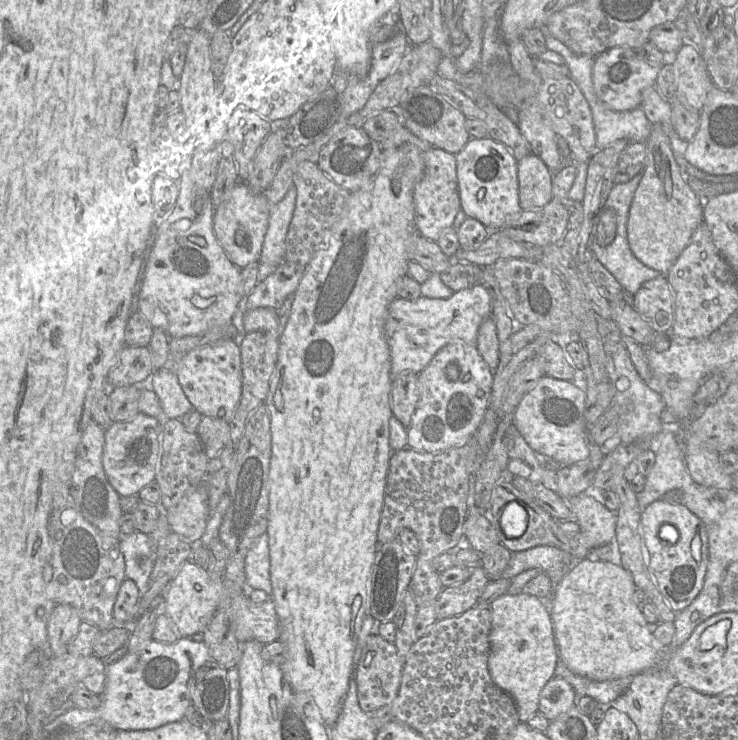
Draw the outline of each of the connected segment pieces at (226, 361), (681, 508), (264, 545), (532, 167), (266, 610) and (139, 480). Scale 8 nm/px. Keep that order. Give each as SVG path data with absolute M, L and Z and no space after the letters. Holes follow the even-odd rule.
M221 339L187 352L175 363L174 373L195 410L202 416L218 417L227 423L230 422L242 392L241 355L238 339Z
M660 498L642 509L640 530L648 552L649 571L659 592L675 613L682 611L694 600L703 587L708 564L708 536L704 524L683 504L671 504ZM662 525L671 525L677 530L678 539L674 544L665 544L660 540L659 529Z
M267 532L255 539L249 547L244 569L248 588L263 590L267 595L272 595Z
M534 154L517 163L519 205L521 210L539 210L552 198L553 174Z
M239 594L234 599L232 616L236 638L240 644L255 640L267 645L279 639L280 624L271 598L255 604L247 594Z
M138 412L131 420L111 422L104 430L102 464L108 481L120 496L137 495L145 485L155 480L162 421L162 419Z

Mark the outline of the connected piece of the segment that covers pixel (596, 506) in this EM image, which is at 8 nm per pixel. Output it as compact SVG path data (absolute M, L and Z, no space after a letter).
M589 493L574 496L567 502L572 517L580 526L579 533L570 536L577 541L577 547L568 554L572 559L585 559L592 549L615 541L616 513L607 509Z

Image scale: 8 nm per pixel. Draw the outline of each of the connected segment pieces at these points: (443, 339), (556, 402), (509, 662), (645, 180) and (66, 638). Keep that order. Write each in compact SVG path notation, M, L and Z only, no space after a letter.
M481 284L454 292L445 299L423 296L415 300L395 298L388 306L385 321L392 377L402 372L419 374L434 355L451 342L476 345L478 329L489 316L490 296Z
M542 376L522 397L512 415L512 423L532 450L568 466L585 460L591 453L584 420L585 392L571 380Z
M507 593L499 596L489 605L489 608L491 610L490 654L488 659L490 677L495 685L514 700L520 722L527 723L539 711L540 693L547 682L554 677L558 661L558 650L551 617L539 598L524 593Z
M652 125L645 145L642 178L629 209L627 240L633 255L642 264L665 275L688 244L694 230L703 222L704 201L687 184L687 177L674 159L670 139L662 126Z
M56 604L47 624L51 653L59 657L66 653L68 645L77 636L82 622L75 608L67 604Z

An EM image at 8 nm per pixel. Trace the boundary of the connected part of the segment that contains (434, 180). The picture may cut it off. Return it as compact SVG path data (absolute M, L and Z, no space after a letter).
M431 147L422 153L423 174L413 191L415 208L415 230L425 238L437 242L445 231L453 226L457 213L461 209L456 158L454 154Z

